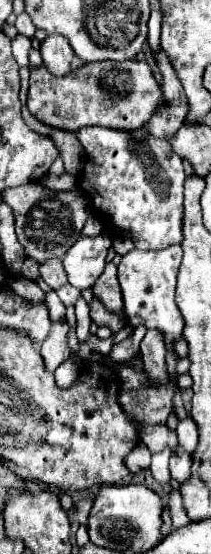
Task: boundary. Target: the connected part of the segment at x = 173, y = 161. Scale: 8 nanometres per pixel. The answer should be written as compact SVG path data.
M80 127L76 131L78 141L84 147L84 169L76 175L78 187L88 195L90 207L102 213L106 223L126 233L136 249L160 251L182 241L182 211L184 211L184 167L182 159L172 153L166 139L142 141L132 133L106 129L106 127Z

